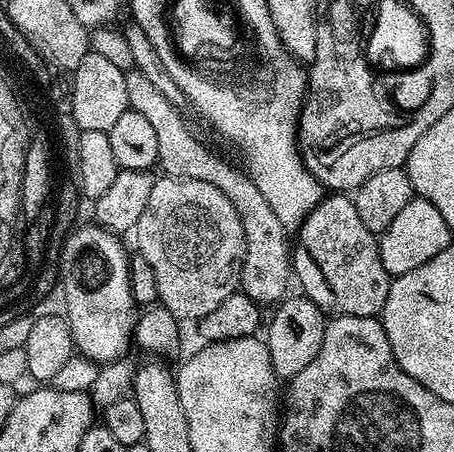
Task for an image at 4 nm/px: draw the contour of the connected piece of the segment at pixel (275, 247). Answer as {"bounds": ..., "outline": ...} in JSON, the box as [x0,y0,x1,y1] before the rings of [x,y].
{"bounds":[126,70,292,306],"outline":[[[137,70],[126,72],[128,82],[129,111],[142,115],[151,124],[156,133],[156,150],[158,151],[157,167],[165,175],[176,178],[196,178],[208,182],[236,206],[240,216],[246,247],[242,253],[240,265],[240,290],[260,306],[274,306],[287,295],[286,287],[292,284],[292,244],[286,241],[287,227],[276,218],[276,210],[268,206],[268,198],[260,194],[260,189],[245,171],[233,168],[226,160],[221,160],[214,152],[209,152],[196,137],[190,133],[186,120],[181,116],[179,105],[174,104],[144,74]]]}

